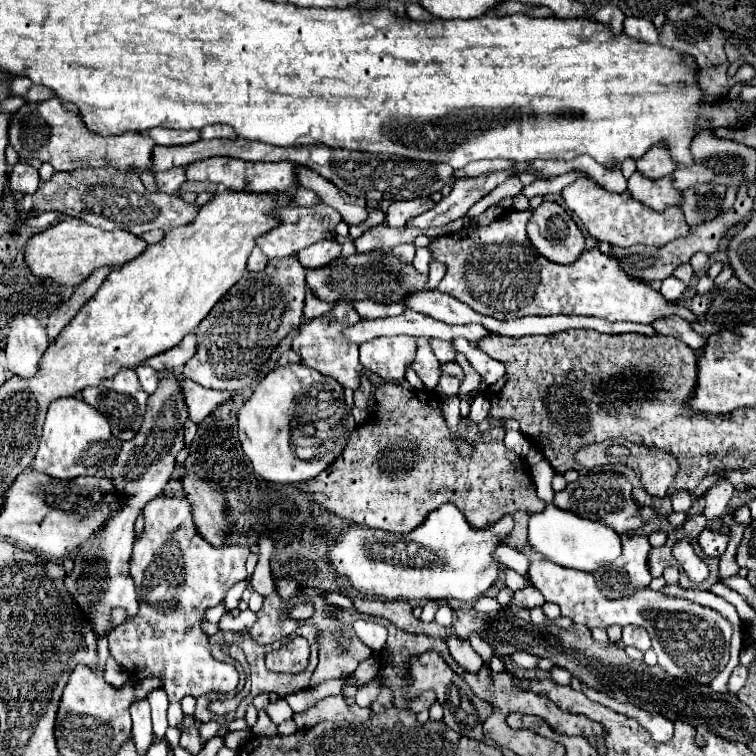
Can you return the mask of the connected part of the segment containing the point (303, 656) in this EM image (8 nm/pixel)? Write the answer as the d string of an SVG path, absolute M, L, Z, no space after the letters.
M296 636L288 640L286 644L274 648L266 656L266 668L272 672L288 672L288 674L300 674L306 670L310 658L310 644L306 638Z

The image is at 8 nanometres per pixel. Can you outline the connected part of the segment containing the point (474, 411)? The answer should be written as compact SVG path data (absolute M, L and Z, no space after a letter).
M478 394L470 406L470 414L468 414L468 420L470 422L482 422L490 412L490 402L486 398L486 394Z

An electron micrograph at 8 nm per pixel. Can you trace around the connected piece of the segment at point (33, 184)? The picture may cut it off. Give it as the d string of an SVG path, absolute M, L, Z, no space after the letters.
M18 160L10 172L10 190L12 192L22 192L22 194L30 194L36 192L40 184L40 176L38 170L32 168L28 162Z

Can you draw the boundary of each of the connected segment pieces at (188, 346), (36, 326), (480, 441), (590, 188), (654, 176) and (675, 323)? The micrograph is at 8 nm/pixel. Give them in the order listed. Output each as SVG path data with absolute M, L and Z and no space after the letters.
M190 332L190 334L184 336L184 340L176 348L168 350L168 352L162 352L160 356L154 356L152 360L146 360L144 364L152 366L154 370L160 370L160 372L162 370L174 370L176 372L196 354L196 346L198 346L196 334Z
M32 314L14 316L6 338L6 368L16 376L28 378L36 372L46 348L46 328Z
M382 384L374 398L376 410L374 418L370 418L374 422L356 426L340 458L312 484L304 486L304 494L340 518L394 534L416 530L432 510L446 502L456 504L476 528L486 528L510 514L516 516L516 526L504 544L522 551L527 543L528 518L542 512L546 502L536 496L526 462L504 446L504 430L480 432L477 424L468 426L461 418L458 435L475 446L470 458L462 458L442 416L436 392Z
M576 178L562 190L562 198L566 206L584 222L588 234L598 242L610 242L614 246L628 248L632 244L648 244L648 246L664 246L680 236L686 236L690 226L684 220L684 212L680 208L668 208L668 212L656 212L642 202L634 200L628 192L612 194L600 186L596 186L588 178Z
M650 148L636 164L638 172L644 174L650 180L658 180L664 176L670 176L676 170L676 164L672 164L672 158L664 148Z
M670 316L668 320L656 320L656 324L652 324L660 334L664 336L676 336L680 338L682 342L686 342L690 348L694 350L704 350L704 344L706 344L706 338L702 338L700 334L696 334L690 326L690 322L686 322L684 318L678 318L678 316Z

